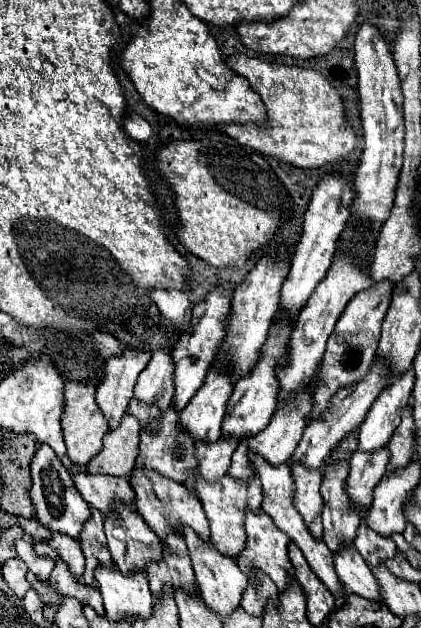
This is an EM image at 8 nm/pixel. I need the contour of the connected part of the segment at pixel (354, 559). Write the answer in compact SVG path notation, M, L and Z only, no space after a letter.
M347 545L341 553L335 553L335 571L347 591L369 601L383 601L379 581L375 581L375 575L353 545Z

